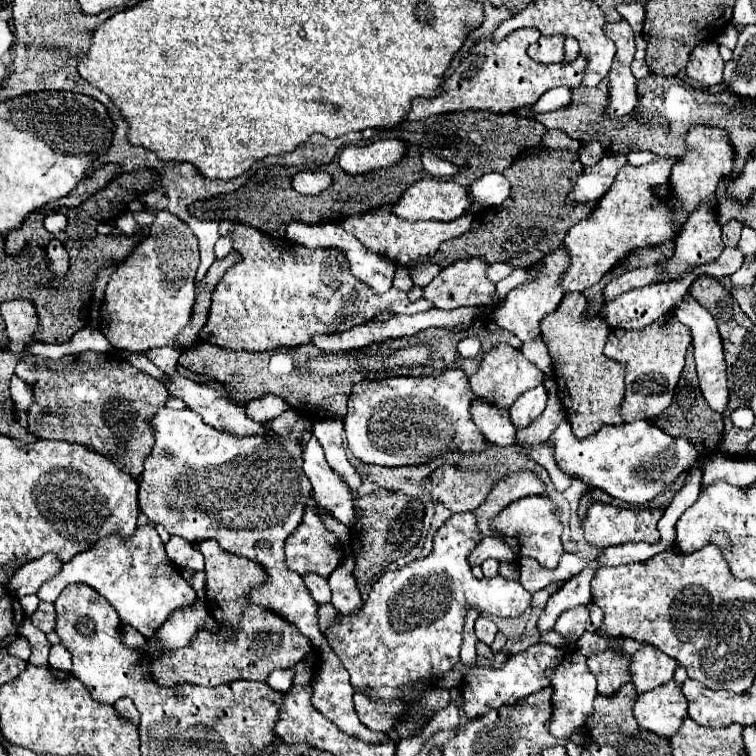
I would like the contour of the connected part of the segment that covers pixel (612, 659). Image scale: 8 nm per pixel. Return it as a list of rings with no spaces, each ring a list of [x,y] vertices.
[[[608,648],[602,654],[594,654],[588,658],[588,668],[598,680],[598,694],[600,696],[612,696],[616,694],[624,684],[632,682],[630,676],[630,664],[632,658],[618,654],[616,650]]]

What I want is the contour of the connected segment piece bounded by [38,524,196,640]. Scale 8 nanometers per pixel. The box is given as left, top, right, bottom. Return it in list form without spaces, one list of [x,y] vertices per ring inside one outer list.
[[[152,524],[138,526],[136,534],[128,540],[104,538],[102,542],[98,542],[98,546],[94,546],[94,550],[78,554],[78,558],[72,558],[66,566],[62,566],[56,576],[42,584],[42,588],[38,590],[38,598],[42,602],[54,602],[66,586],[76,582],[86,584],[102,594],[118,612],[124,624],[130,624],[150,640],[156,636],[160,626],[170,618],[174,610],[182,606],[192,606],[196,598],[192,586],[168,560],[164,544]]]

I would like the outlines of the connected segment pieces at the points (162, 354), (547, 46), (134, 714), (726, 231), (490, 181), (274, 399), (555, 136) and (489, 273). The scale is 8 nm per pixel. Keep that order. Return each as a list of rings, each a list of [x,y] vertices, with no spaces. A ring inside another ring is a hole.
[[[166,346],[166,348],[154,348],[154,350],[144,352],[144,356],[152,364],[156,364],[164,374],[174,374],[181,351],[172,349],[174,348],[170,348],[170,346]]]
[[[538,38],[528,48],[530,58],[542,64],[558,64],[564,58],[564,38]]]
[[[122,698],[122,700],[118,700],[116,704],[116,710],[118,710],[118,714],[122,714],[122,716],[126,716],[126,718],[130,718],[134,724],[138,724],[140,722],[140,716],[138,716],[138,710],[136,710],[136,706],[134,706],[134,702],[130,700],[130,698]]]
[[[732,222],[722,226],[722,240],[726,246],[736,246],[738,238],[740,238],[740,230],[742,230],[742,222]]]
[[[484,174],[478,180],[474,180],[468,186],[468,200],[470,200],[470,208],[468,214],[474,214],[474,206],[498,206],[502,204],[510,194],[510,182],[506,182],[506,178],[502,174]]]
[[[264,396],[260,400],[254,400],[246,406],[246,416],[252,418],[258,424],[266,424],[268,420],[284,414],[290,406],[286,406],[286,402],[278,396]]]
[[[548,130],[542,138],[542,144],[546,148],[560,148],[560,150],[568,150],[574,154],[578,154],[578,148],[580,148],[580,144],[576,140],[572,140],[568,134],[564,134],[560,130]]]
[[[498,262],[498,264],[488,266],[488,270],[486,270],[486,278],[488,278],[490,282],[496,284],[498,280],[506,278],[510,272],[512,272],[512,266],[508,266],[508,264],[504,264],[504,262]]]

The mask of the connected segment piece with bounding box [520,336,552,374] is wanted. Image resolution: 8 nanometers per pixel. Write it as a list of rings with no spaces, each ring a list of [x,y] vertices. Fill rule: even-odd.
[[[536,336],[536,340],[534,340],[534,342],[526,342],[520,350],[522,350],[522,354],[524,354],[530,362],[534,362],[534,364],[544,372],[544,374],[552,372],[550,356],[548,356],[546,344],[542,342],[542,338],[540,338],[540,336]]]

